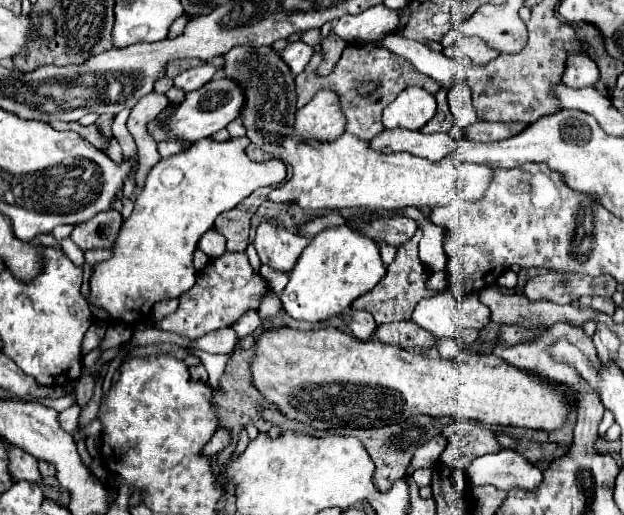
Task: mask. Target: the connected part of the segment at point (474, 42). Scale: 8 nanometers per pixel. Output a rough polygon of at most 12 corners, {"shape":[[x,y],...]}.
{"shape":[[462,38],[460,50],[478,66],[500,54],[480,38]]}

